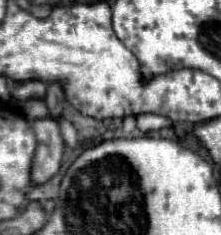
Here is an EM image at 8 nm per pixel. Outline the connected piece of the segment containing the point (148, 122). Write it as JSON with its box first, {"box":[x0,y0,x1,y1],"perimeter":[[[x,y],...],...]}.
{"box":[137,115,171,133],"perimeter":[[[139,115],[137,117],[137,129],[143,131],[143,133],[149,133],[149,131],[159,131],[163,127],[169,127],[171,125],[171,119],[167,117],[161,117],[161,115]]]}

